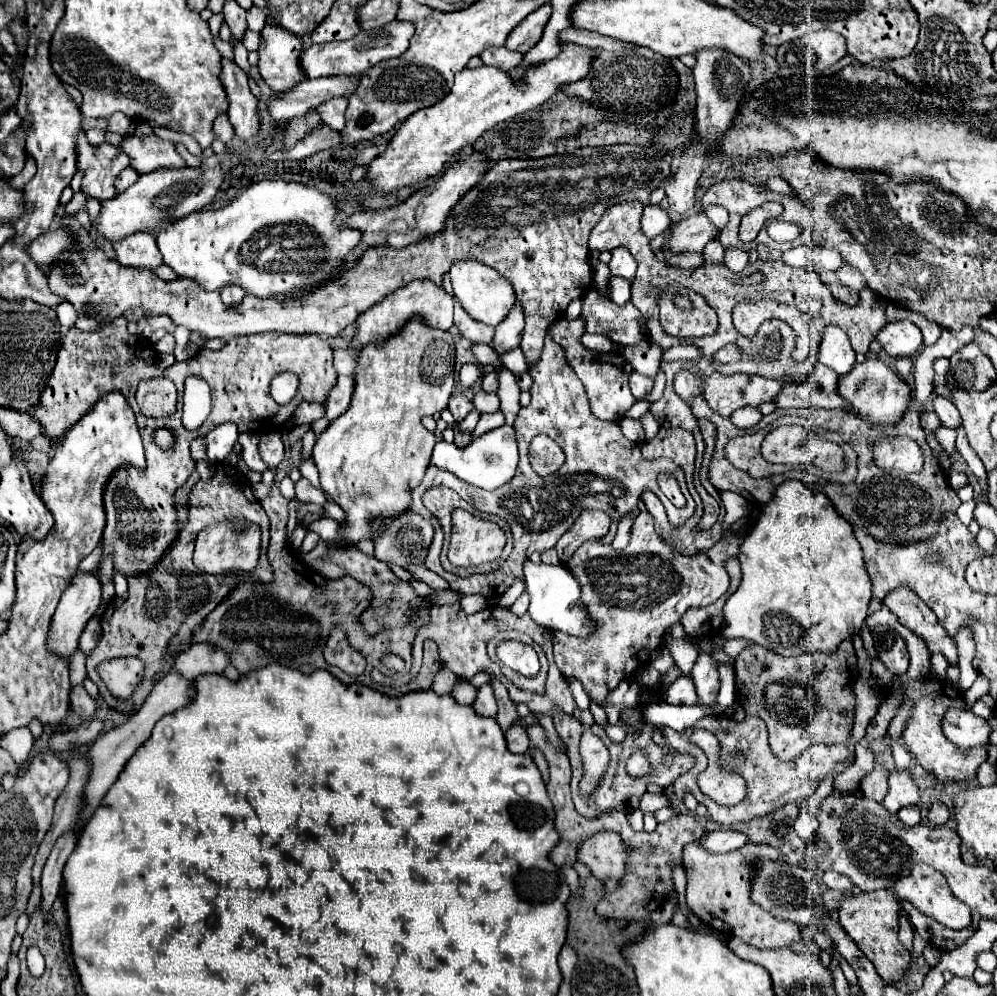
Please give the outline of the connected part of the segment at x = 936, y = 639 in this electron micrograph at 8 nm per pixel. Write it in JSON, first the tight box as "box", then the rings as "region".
{"box":[883,587,957,665],"region":[[[899,587],[899,589],[893,589],[891,593],[885,596],[883,605],[887,605],[897,617],[899,617],[899,623],[907,629],[911,629],[915,635],[919,635],[925,643],[927,643],[927,649],[929,653],[941,653],[943,657],[947,657],[949,665],[957,665],[957,647],[955,647],[955,641],[949,639],[947,631],[939,625],[935,613],[917,597],[917,593],[909,587]]]}

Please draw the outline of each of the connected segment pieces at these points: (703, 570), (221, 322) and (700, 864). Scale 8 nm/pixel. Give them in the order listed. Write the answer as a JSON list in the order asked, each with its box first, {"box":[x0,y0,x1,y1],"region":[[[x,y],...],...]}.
[{"box":[553,511,749,705],"region":[[[641,511],[635,517],[633,529],[631,529],[631,541],[623,551],[615,551],[611,545],[601,545],[599,541],[591,539],[585,541],[577,553],[567,561],[569,571],[575,575],[581,583],[581,601],[589,607],[589,613],[597,621],[597,631],[589,639],[575,639],[571,635],[563,635],[559,631],[553,633],[553,653],[555,663],[559,671],[565,677],[579,679],[589,693],[593,701],[603,705],[607,693],[619,685],[621,679],[629,677],[635,669],[645,667],[649,663],[649,649],[655,649],[663,635],[667,633],[667,627],[673,623],[679,623],[683,613],[689,607],[705,607],[709,603],[715,603],[729,587],[729,575],[725,571],[725,561],[739,555],[739,547],[749,533],[749,525],[745,525],[739,531],[733,531],[729,539],[719,541],[715,547],[711,547],[707,553],[697,553],[691,557],[685,557],[677,551],[671,551],[671,547],[655,533],[653,517],[647,511]]]},{"box":[49,145,671,363],"region":[[[609,145],[609,147],[581,147],[571,153],[561,155],[547,155],[541,159],[501,159],[485,173],[485,177],[469,189],[453,207],[451,217],[445,221],[445,229],[431,239],[421,243],[411,243],[411,247],[393,249],[393,247],[369,247],[357,261],[357,267],[341,273],[339,277],[331,279],[319,289],[313,289],[309,295],[299,299],[259,299],[246,295],[239,307],[227,307],[221,301],[219,291],[205,291],[203,287],[195,285],[193,279],[177,279],[177,281],[163,281],[149,269],[137,267],[121,267],[121,263],[111,261],[105,257],[103,251],[91,249],[85,255],[67,255],[65,261],[61,259],[49,271],[49,287],[55,295],[67,299],[77,307],[81,313],[83,307],[89,307],[87,315],[99,317],[103,321],[113,321],[123,315],[127,309],[141,307],[145,319],[155,315],[167,315],[175,325],[183,325],[189,331],[197,331],[207,339],[231,339],[235,335],[251,335],[251,333],[289,333],[289,335],[323,335],[323,337],[337,337],[347,325],[355,323],[361,311],[367,311],[373,303],[381,301],[385,295],[405,287],[409,281],[415,279],[429,279],[437,287],[443,285],[443,275],[449,273],[449,267],[461,259],[475,259],[485,261],[493,269],[497,269],[503,277],[507,277],[521,301],[523,315],[525,315],[525,329],[521,339],[521,351],[529,363],[537,363],[543,351],[545,331],[547,327],[565,315],[567,305],[571,299],[583,297],[585,291],[593,285],[593,269],[589,263],[589,233],[595,223],[601,219],[603,211],[623,203],[623,201],[641,201],[649,205],[649,195],[653,189],[661,185],[663,179],[671,175],[671,165],[661,159],[653,147],[647,145]]]},{"box":[683,843,803,949],"region":[[[691,843],[683,851],[683,867],[687,871],[687,905],[697,913],[701,923],[715,927],[717,931],[727,931],[735,937],[741,937],[745,943],[759,949],[783,949],[791,947],[791,943],[801,943],[803,933],[801,927],[783,919],[773,917],[761,905],[751,901],[751,881],[755,867],[759,861],[785,861],[779,851],[771,851],[769,845],[749,843],[737,851],[713,855],[701,849],[697,843]]]}]

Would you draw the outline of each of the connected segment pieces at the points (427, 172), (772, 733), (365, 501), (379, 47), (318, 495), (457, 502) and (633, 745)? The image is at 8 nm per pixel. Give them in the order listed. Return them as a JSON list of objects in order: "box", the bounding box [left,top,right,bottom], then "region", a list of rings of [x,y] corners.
[{"box":[365,43,593,193],"region":[[[565,43],[555,59],[527,71],[525,87],[517,87],[509,73],[503,73],[495,67],[483,65],[457,73],[451,93],[441,103],[413,113],[397,129],[387,149],[373,163],[369,163],[369,173],[365,177],[373,183],[375,193],[391,193],[399,187],[415,185],[419,181],[425,181],[427,177],[439,175],[439,171],[453,155],[457,155],[465,147],[471,147],[485,131],[493,129],[497,123],[539,107],[551,95],[555,95],[563,83],[583,79],[591,67],[591,61],[593,49]]]},{"box":[735,641,857,761],"region":[[[851,641],[841,643],[835,653],[805,653],[799,657],[779,657],[769,649],[749,643],[735,659],[739,687],[759,687],[747,697],[739,697],[747,715],[757,715],[767,723],[769,747],[781,761],[793,761],[815,743],[841,743],[851,737],[855,723],[855,669],[857,657]]]},{"box":[311,319,455,547],"region":[[[411,319],[397,335],[375,347],[365,347],[357,357],[351,407],[319,435],[311,455],[319,469],[321,489],[345,511],[345,523],[339,525],[339,535],[331,547],[353,547],[365,539],[373,541],[377,531],[385,531],[385,525],[375,525],[375,519],[395,519],[411,507],[411,491],[421,483],[429,467],[429,453],[437,443],[421,419],[447,409],[455,385],[453,355],[455,349],[449,331],[429,329],[421,319]]]},{"box":[301,19,411,79],"region":[[[393,19],[393,23],[387,23],[377,31],[359,31],[353,39],[347,41],[311,45],[301,53],[301,65],[309,79],[317,79],[323,75],[365,75],[379,61],[401,57],[409,47],[409,39],[411,35],[405,35],[405,21]]]},{"box":[295,479,325,505],"region":[[[301,479],[301,481],[295,483],[295,493],[297,493],[297,499],[303,501],[303,503],[319,503],[319,505],[325,503],[323,491],[313,487],[307,479]]]},{"box":[423,491,463,539],"region":[[[427,491],[423,497],[423,505],[439,519],[445,539],[451,535],[451,513],[455,507],[463,507],[463,499],[455,491]]]},{"box":[573,687,661,819],"region":[[[643,687],[643,689],[639,691],[639,701],[637,701],[635,709],[641,713],[641,719],[643,719],[643,721],[641,721],[641,729],[639,729],[637,733],[627,731],[627,737],[625,737],[625,741],[621,741],[621,743],[613,743],[613,741],[609,741],[609,739],[605,737],[605,731],[603,731],[601,727],[591,725],[589,731],[593,731],[597,737],[601,737],[601,739],[605,741],[605,745],[609,747],[609,751],[611,751],[611,765],[609,765],[609,771],[607,771],[607,775],[605,775],[603,785],[601,785],[601,787],[597,789],[597,793],[593,795],[593,801],[591,801],[591,803],[589,803],[589,801],[583,801],[579,791],[573,791],[573,803],[575,803],[577,813],[581,813],[581,815],[587,817],[587,819],[597,819],[597,815],[603,815],[605,811],[611,811],[611,809],[617,809],[617,811],[633,811],[633,809],[639,807],[639,799],[641,799],[643,793],[647,791],[647,785],[653,783],[653,781],[655,781],[655,783],[661,781],[661,775],[645,777],[645,779],[633,779],[633,777],[629,777],[629,773],[627,773],[627,769],[625,769],[625,763],[627,763],[629,755],[631,755],[631,753],[643,743],[643,739],[649,741],[649,737],[653,737],[653,733],[659,729],[659,725],[653,725],[653,723],[645,721],[645,715],[643,715],[645,707],[651,705],[651,703],[657,703],[657,701],[659,701],[659,689],[657,689],[657,687],[653,687],[653,689]]]}]

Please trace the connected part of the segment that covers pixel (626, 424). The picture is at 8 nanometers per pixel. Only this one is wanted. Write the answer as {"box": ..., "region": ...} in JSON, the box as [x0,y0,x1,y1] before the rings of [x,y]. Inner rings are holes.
{"box":[619,419,645,443],"region":[[[621,419],[619,425],[621,425],[621,433],[623,433],[629,441],[641,443],[641,441],[645,439],[645,431],[643,431],[643,425],[641,425],[639,419]]]}

